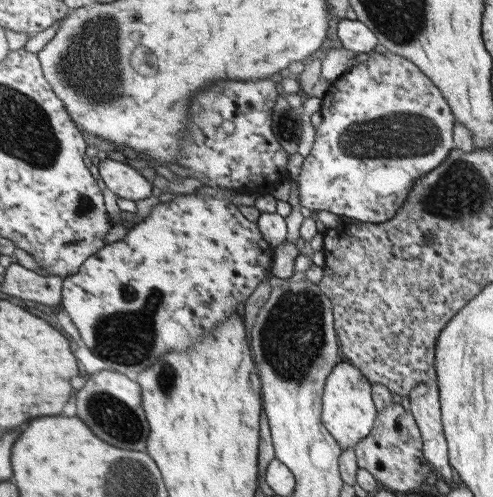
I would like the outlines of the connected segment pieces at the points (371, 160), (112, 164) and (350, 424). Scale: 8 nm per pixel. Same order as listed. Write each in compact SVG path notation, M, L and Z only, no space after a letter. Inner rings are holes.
M374 51L368 53L368 58L365 61L362 63L356 62L354 66L331 83L329 90L322 98L321 109L319 111L321 112L322 122L320 122L320 127L316 129L312 151L304 158L301 172L296 179L298 191L300 191L299 199L301 206L308 208L308 210L314 213L320 210L328 210L332 214L348 216L348 218L362 222L372 224L385 223L387 220L392 219L400 208L404 206L404 200L409 198L408 192L413 189L413 185L417 180L420 180L421 176L428 175L434 168L440 167L445 163L449 157L449 153L454 150L453 132L456 129L456 118L453 116L453 111L449 107L449 103L445 99L441 89L413 61L389 51L383 54Z
M108 158L100 161L99 173L106 187L117 197L136 202L152 194L150 182L140 172L122 162Z
M343 362L337 364L334 369L334 376L330 380L326 379L326 396L322 396L322 401L326 400L326 412L321 416L326 416L326 428L334 432L334 438L338 444L342 444L341 450L354 448L358 442L371 434L376 418L376 408L374 408L373 388L370 382L364 378L364 373L356 365Z

